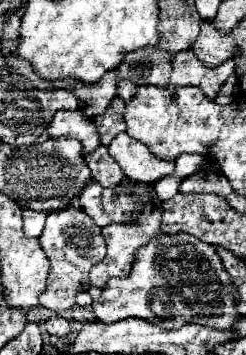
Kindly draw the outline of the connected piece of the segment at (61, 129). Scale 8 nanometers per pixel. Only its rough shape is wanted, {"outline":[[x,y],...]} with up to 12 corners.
{"outline":[[58,111],[50,137],[74,137],[86,151],[100,145],[92,119],[82,111]]}

